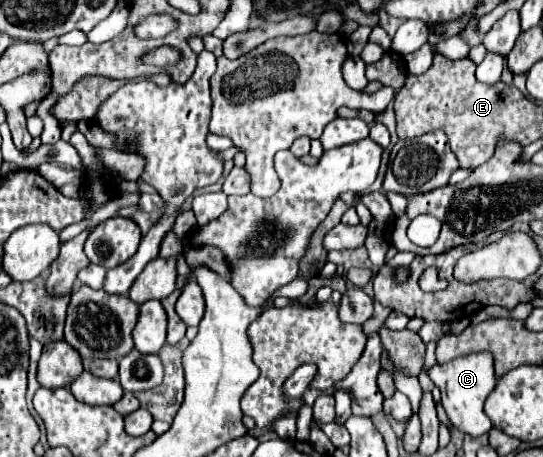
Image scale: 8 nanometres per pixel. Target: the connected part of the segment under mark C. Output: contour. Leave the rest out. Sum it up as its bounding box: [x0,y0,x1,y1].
[428,351,496,437]

